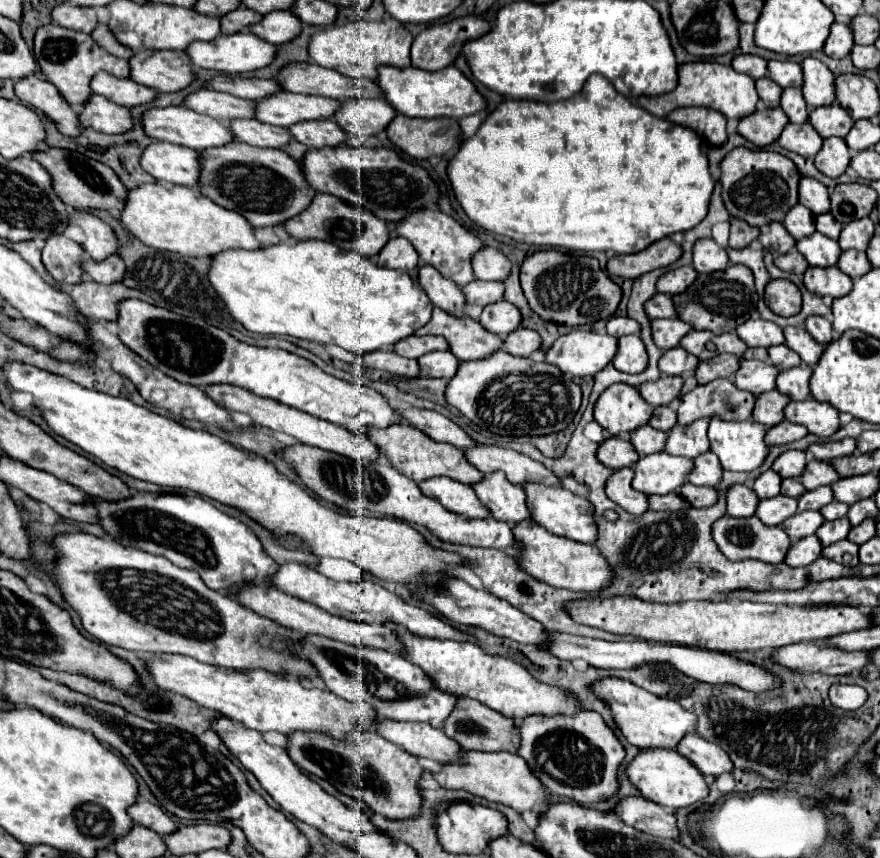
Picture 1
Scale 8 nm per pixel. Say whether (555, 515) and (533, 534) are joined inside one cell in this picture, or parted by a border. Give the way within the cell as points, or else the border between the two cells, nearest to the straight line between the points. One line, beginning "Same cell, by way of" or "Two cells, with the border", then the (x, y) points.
Two cells, with the border (530, 519), (556, 536), (569, 538), (584, 544), (593, 544)

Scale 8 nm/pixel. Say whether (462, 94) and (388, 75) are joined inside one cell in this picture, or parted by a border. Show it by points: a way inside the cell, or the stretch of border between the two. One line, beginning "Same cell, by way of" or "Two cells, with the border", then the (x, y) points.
Same cell, by way of (444, 97)

